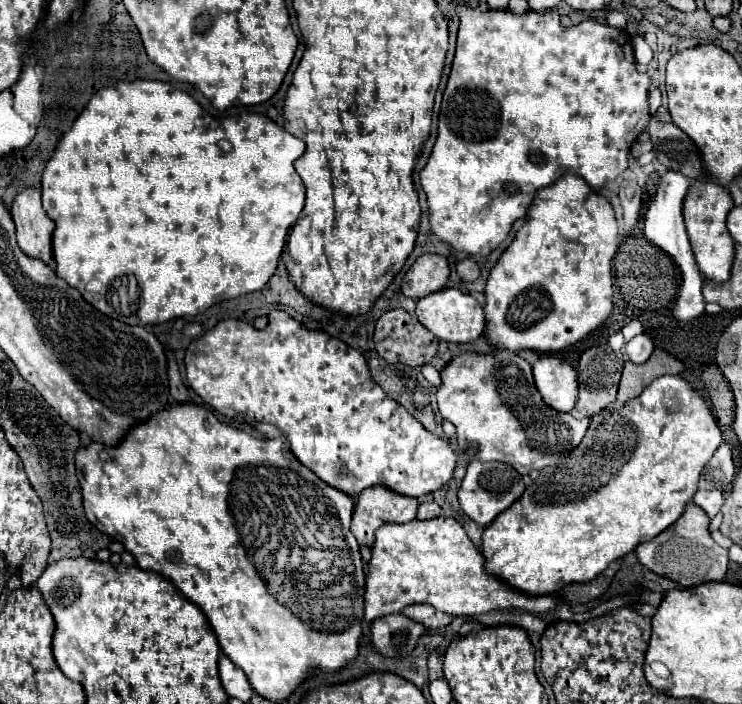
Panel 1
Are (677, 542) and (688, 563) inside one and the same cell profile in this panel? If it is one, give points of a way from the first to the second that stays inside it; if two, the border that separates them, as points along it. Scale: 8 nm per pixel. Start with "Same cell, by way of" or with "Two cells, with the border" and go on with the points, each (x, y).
Same cell, by way of (683, 552)

